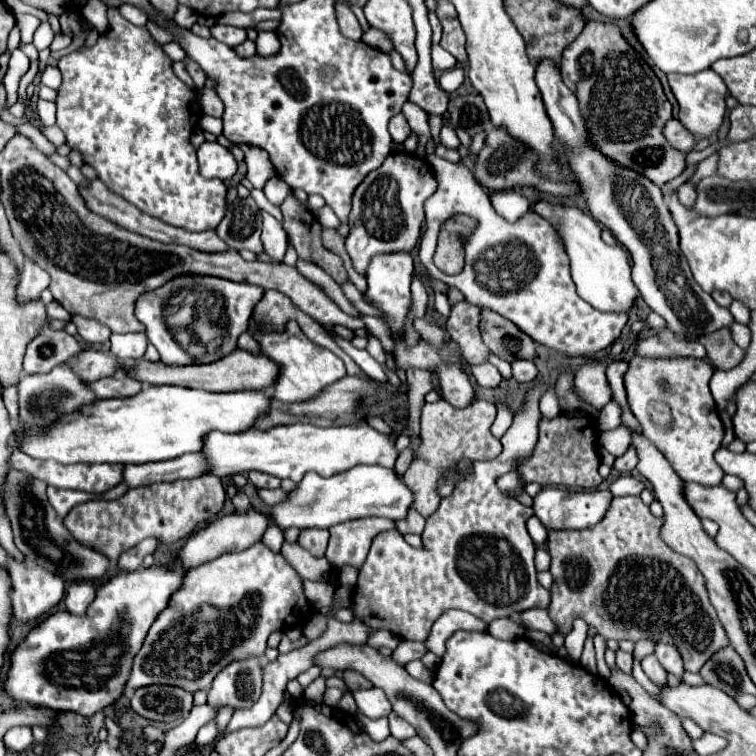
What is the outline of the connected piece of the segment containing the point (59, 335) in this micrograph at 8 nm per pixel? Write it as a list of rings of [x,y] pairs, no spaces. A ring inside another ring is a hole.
[[[48,325],[40,331],[40,337],[36,337],[26,351],[24,357],[24,373],[48,373],[56,365],[74,359],[84,349],[80,343],[68,335],[66,331],[52,331]]]

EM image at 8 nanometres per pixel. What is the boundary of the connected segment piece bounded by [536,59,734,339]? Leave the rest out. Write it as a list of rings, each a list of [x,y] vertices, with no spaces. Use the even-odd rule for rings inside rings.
[[[544,59],[544,61],[538,63],[538,67],[536,67],[536,85],[542,93],[542,101],[544,101],[548,117],[554,125],[554,133],[566,147],[566,153],[568,153],[568,159],[570,159],[570,169],[580,181],[580,187],[582,187],[580,195],[588,201],[592,217],[602,227],[610,229],[614,233],[614,237],[630,251],[632,281],[638,287],[638,291],[640,291],[642,299],[646,301],[646,305],[666,321],[666,329],[670,329],[676,335],[684,335],[684,337],[692,337],[692,339],[702,337],[702,335],[710,335],[710,333],[714,333],[722,327],[732,325],[734,317],[730,315],[730,311],[726,307],[720,307],[706,291],[700,289],[700,285],[696,285],[696,281],[694,281],[694,277],[688,269],[688,263],[684,261],[684,255],[680,253],[676,225],[674,225],[672,215],[666,207],[666,201],[662,197],[660,187],[652,185],[646,177],[640,177],[638,173],[632,173],[632,169],[618,169],[618,165],[612,165],[612,161],[608,161],[606,157],[600,157],[600,153],[596,153],[596,149],[586,139],[586,129],[584,129],[584,121],[580,117],[576,95],[562,83],[560,73],[556,71],[556,63],[552,59]]]

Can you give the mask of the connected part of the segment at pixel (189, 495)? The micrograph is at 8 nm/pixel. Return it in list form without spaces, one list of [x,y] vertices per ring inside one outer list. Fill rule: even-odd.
[[[206,475],[198,479],[178,479],[172,483],[154,483],[146,487],[134,487],[116,501],[86,501],[66,515],[66,529],[84,545],[104,553],[112,565],[118,557],[136,547],[142,539],[154,537],[164,545],[172,545],[188,537],[198,523],[208,521],[224,507],[224,487],[220,477]]]

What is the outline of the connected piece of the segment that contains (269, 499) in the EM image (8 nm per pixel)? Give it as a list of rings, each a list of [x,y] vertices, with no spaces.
[[[260,489],[258,493],[260,493],[262,501],[269,506],[278,505],[288,497],[288,493],[284,489]]]

